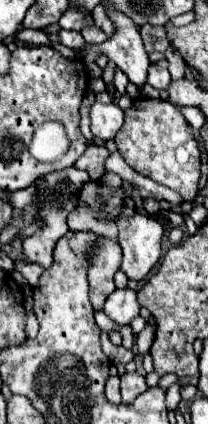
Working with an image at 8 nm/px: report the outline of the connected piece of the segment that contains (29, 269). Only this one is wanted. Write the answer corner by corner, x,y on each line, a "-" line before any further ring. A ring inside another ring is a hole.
16,262
16,268
22,272
22,276
30,282
30,286
32,288
36,288
36,284
38,284
38,278
42,276
42,266
36,266
36,264
32,264
32,262

